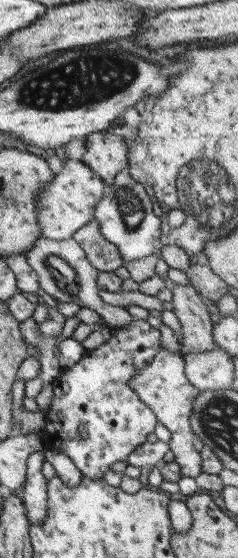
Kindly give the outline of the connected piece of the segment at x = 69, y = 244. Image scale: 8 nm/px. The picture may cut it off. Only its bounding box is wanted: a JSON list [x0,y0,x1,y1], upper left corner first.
[26,236,135,329]

